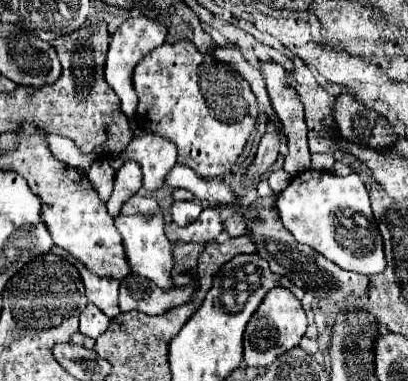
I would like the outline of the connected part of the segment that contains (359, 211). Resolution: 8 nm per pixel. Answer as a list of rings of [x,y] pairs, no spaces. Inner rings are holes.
[[[308,169],[296,175],[290,185],[276,195],[284,227],[302,245],[312,247],[326,259],[334,261],[346,271],[374,275],[384,271],[384,247],[370,209],[366,187],[358,173],[338,177],[328,171]]]

